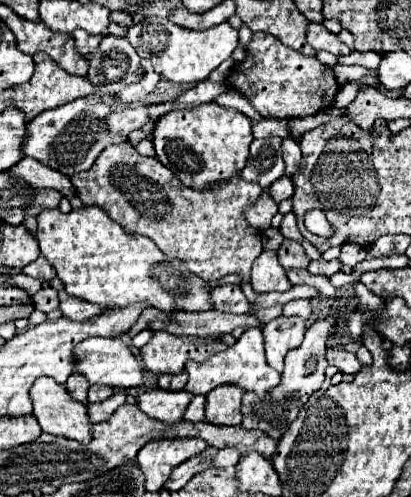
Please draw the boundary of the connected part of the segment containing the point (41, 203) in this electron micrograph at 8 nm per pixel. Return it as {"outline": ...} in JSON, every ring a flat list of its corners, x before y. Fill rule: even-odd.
{"outline":[[36,189,34,191,34,203,28,205,24,211,26,211,26,219,24,219,24,225,36,233,36,215,46,209,46,207,58,207,62,199,62,193,56,191,56,189]]}

